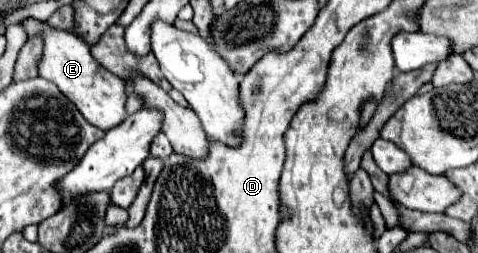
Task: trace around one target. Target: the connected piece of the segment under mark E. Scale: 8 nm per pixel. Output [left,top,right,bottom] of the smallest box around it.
[20,18,126,130]

